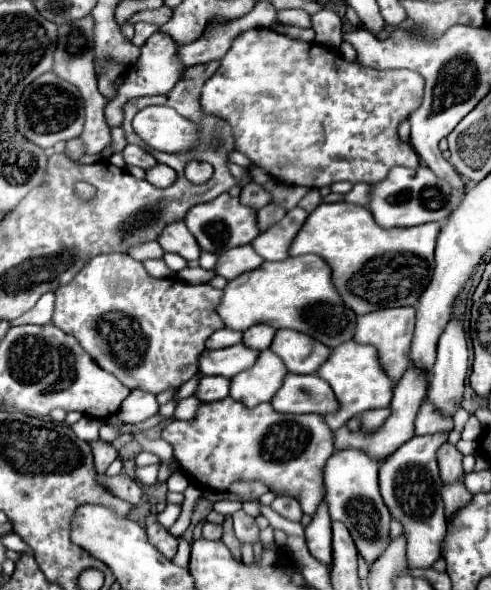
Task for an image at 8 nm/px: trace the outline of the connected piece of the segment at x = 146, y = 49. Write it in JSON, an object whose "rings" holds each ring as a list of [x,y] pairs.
{"rings":[[[154,33],[152,37],[146,39],[146,43],[140,47],[140,57],[134,65],[130,65],[124,73],[122,85],[118,87],[116,95],[108,99],[106,109],[104,109],[104,117],[108,127],[120,127],[124,121],[124,105],[130,99],[136,97],[144,97],[144,95],[164,95],[168,93],[184,75],[188,67],[178,59],[178,43],[170,39],[170,35],[166,33]]]}

